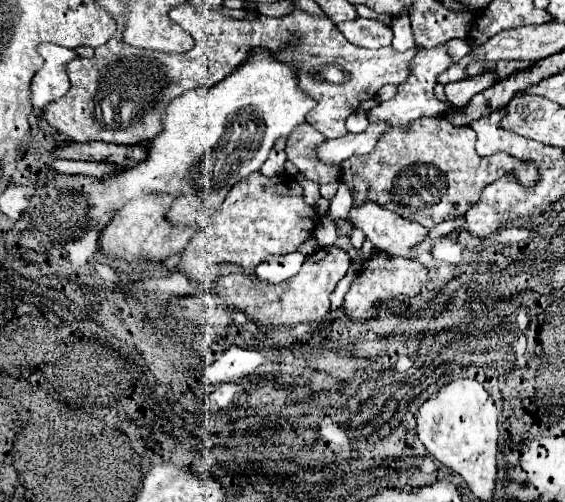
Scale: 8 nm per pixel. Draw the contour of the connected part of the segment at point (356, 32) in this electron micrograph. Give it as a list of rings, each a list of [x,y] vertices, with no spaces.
[[[355,18],[349,22],[341,22],[337,24],[337,28],[343,32],[343,36],[355,44],[355,46],[363,46],[363,48],[381,48],[381,46],[389,46],[393,40],[393,32],[387,24],[379,22],[379,20],[369,20],[369,18]]]

